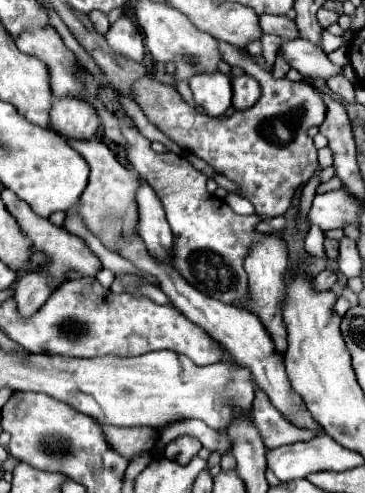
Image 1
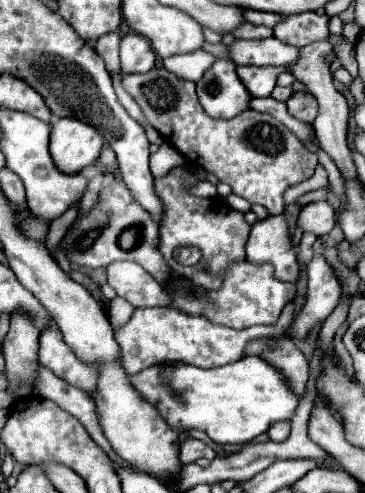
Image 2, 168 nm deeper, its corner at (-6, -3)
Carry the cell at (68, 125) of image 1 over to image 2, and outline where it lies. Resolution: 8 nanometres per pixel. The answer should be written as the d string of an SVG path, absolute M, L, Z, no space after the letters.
M59 118L53 122L49 152L63 174L79 174L91 166L101 154L103 138L95 128L73 118Z

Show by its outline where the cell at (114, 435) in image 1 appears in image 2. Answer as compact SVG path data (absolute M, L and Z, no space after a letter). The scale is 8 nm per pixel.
M41 368L39 370L39 378L37 378L39 382L39 394L43 396L43 398L49 398L49 400L53 400L55 404L59 404L63 410L67 410L69 414L73 414L83 426L85 426L85 430L89 432L89 436L113 458L113 460L117 460L117 462L121 462L123 466L127 466L127 468L133 468L133 466L129 466L125 460L121 460L115 452L113 452L113 448L109 446L109 442L107 440L103 440L103 432L101 432L101 428L99 428L99 422L97 422L97 414L95 414L95 402L93 402L93 398L91 396L87 396L87 394L83 394L81 390L77 390L77 388L71 388L67 382L63 382L63 380L59 380L55 374L51 374L51 370L47 370L47 368Z

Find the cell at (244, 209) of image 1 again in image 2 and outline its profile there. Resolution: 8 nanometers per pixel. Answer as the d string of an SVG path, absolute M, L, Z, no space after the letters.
M229 194L229 196L225 196L225 202L227 202L231 208L239 210L239 212L247 212L247 210L251 210L251 204L249 204L245 198L241 198L241 196L235 196L235 194Z

